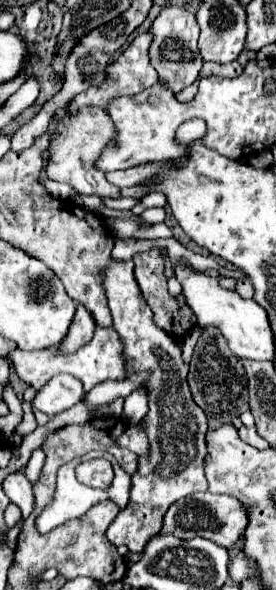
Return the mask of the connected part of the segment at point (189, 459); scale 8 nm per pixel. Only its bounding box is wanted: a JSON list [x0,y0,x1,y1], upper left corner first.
[103,260,207,552]

